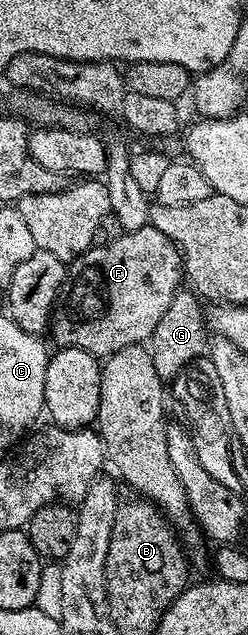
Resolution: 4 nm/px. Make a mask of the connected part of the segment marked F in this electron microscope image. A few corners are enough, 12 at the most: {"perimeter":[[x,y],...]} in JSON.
{"perimeter":[[147,226],[69,261],[58,348],[145,345],[183,284]]}

